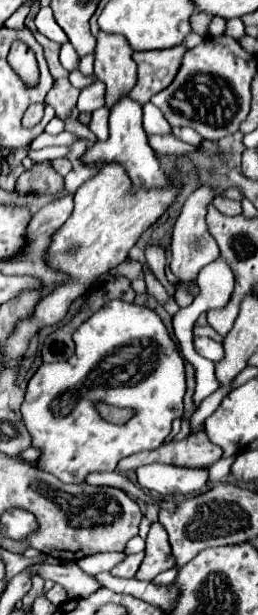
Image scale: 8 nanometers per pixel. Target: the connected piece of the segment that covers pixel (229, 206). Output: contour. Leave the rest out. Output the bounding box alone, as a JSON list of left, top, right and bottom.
[212,195,242,216]

